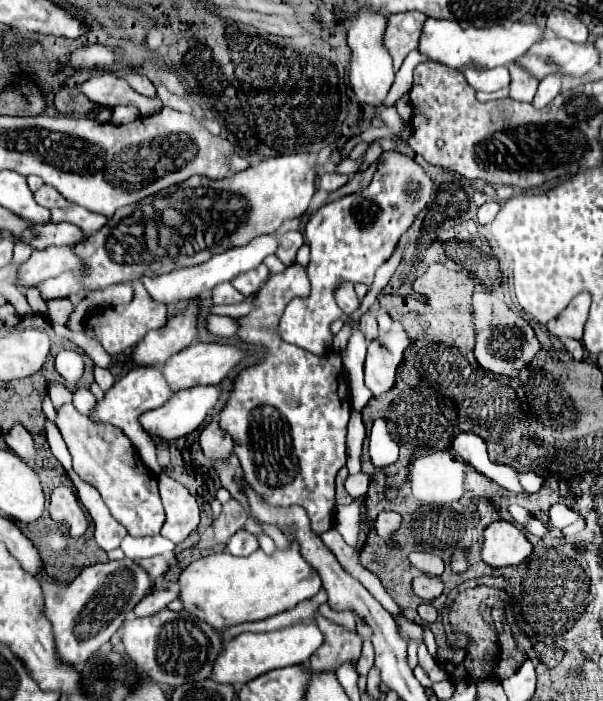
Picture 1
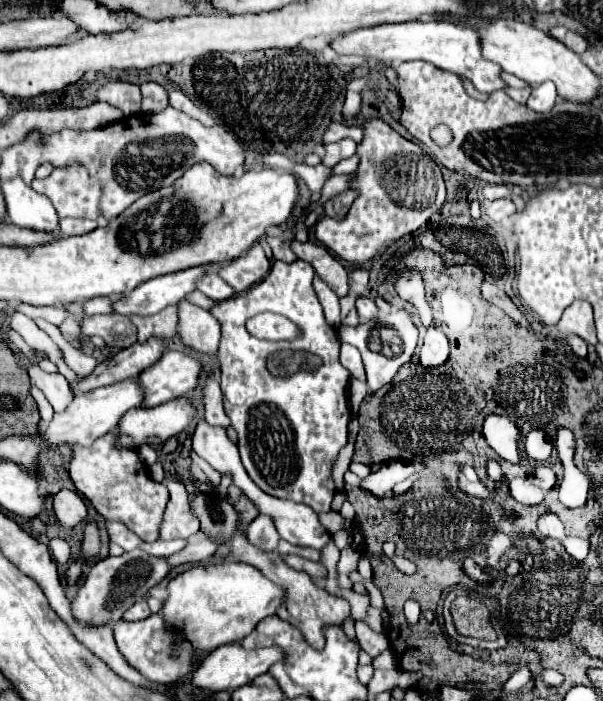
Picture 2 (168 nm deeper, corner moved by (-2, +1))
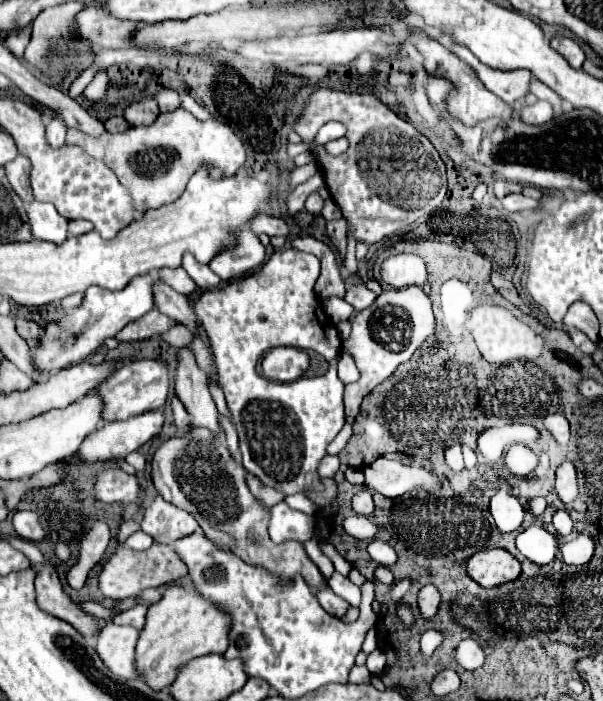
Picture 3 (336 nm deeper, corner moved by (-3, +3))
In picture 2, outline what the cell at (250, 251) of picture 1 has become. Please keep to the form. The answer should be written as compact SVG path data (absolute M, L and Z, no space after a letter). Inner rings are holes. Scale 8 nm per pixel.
M209 266L187 268L183 272L173 272L147 280L139 288L127 292L123 298L113 300L113 312L123 316L151 316L161 312L169 304L177 304L191 290L195 290L197 278L207 272Z

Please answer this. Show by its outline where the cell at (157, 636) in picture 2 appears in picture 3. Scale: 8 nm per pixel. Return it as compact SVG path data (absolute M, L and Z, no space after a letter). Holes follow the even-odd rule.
M108 622L100 630L96 638L96 652L114 674L120 674L122 678L140 678L134 660L134 648L140 632L142 630L136 630L134 626L118 626L114 622Z

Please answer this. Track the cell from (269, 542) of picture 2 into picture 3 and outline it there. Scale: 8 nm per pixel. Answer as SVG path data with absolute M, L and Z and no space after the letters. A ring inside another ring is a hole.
M280 502L270 508L268 534L270 534L270 540L276 544L282 544L288 540L306 542L312 538L312 518L298 510L288 508L286 502Z

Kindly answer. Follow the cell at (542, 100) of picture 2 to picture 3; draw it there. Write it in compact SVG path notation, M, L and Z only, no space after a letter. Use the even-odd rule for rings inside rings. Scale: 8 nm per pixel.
M538 100L536 104L526 106L522 110L522 118L528 124L544 124L552 118L552 104L546 102L546 100Z

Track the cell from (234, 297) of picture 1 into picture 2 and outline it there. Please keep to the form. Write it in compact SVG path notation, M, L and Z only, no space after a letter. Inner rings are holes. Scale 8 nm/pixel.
M207 272L207 276L203 276L203 280L199 280L197 290L201 290L205 296L209 296L215 302L227 300L233 296L233 288L219 278L217 272Z

